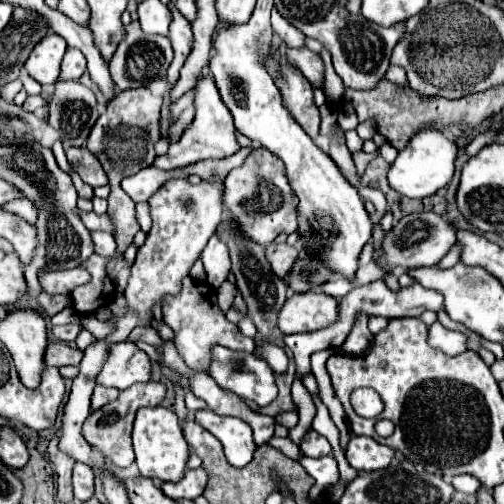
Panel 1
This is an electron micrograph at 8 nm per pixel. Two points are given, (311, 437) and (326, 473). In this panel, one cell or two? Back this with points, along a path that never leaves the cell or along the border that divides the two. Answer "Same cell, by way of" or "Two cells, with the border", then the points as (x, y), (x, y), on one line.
Two cells, with the border (302, 455), (310, 456), (311, 458), (320, 458), (332, 454)

